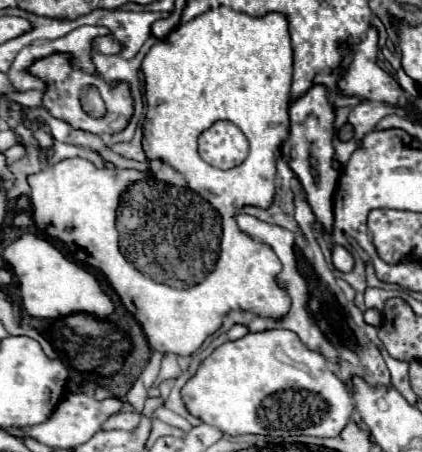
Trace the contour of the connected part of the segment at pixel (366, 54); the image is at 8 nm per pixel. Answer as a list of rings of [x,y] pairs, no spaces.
[[[370,27],[366,31],[366,35],[360,37],[360,41],[356,45],[348,45],[348,51],[350,51],[352,59],[346,65],[344,73],[338,77],[338,89],[340,89],[340,93],[342,95],[354,95],[354,97],[360,97],[360,99],[370,99],[370,101],[380,101],[380,103],[396,105],[402,89],[396,83],[396,79],[392,79],[388,73],[384,73],[376,63],[379,51],[376,29]]]

